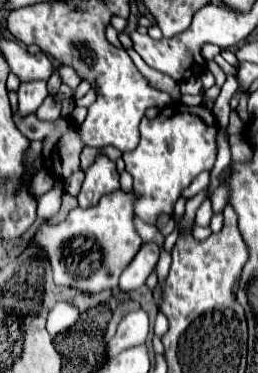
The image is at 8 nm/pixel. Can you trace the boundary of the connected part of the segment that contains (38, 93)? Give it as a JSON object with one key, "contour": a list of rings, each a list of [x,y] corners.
{"contour":[[[31,81],[27,85],[21,85],[17,95],[19,95],[19,105],[17,105],[17,113],[19,117],[27,117],[27,115],[33,115],[41,103],[45,101],[47,97],[47,83],[45,81]]]}

